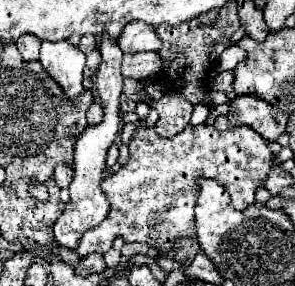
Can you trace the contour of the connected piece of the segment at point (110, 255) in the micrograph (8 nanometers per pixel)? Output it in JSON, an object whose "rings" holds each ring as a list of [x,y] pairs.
{"rings":[[[117,237],[115,239],[115,243],[113,243],[113,247],[103,255],[105,257],[105,263],[107,263],[107,267],[109,269],[117,269],[117,265],[121,263],[121,247],[123,247],[123,239],[121,237]]]}

